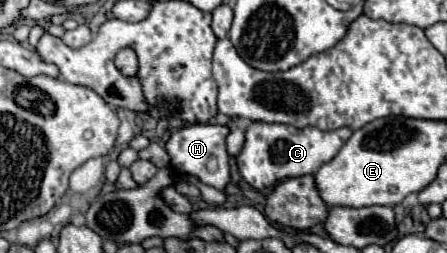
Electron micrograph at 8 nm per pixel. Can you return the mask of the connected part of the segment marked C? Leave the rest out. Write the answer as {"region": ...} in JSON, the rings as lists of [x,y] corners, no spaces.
{"region":[[[251,122],[245,130],[245,144],[237,154],[237,168],[247,184],[257,190],[273,188],[277,182],[293,176],[315,174],[321,164],[329,162],[339,148],[351,136],[349,128],[337,128],[333,132],[325,132],[313,126],[303,130],[287,124],[269,124],[269,122]]]}

